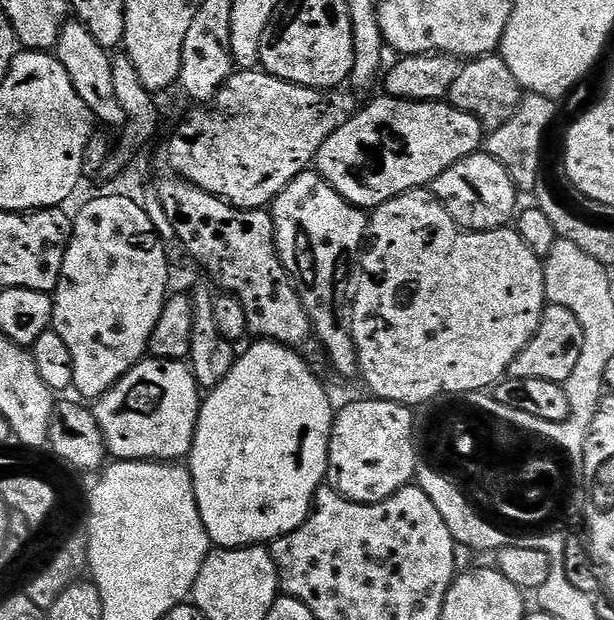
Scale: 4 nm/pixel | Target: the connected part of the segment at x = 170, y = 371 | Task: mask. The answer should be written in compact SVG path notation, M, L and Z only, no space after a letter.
M145 359L115 387L95 398L94 412L115 460L180 463L192 451L201 404L202 390L187 360Z

